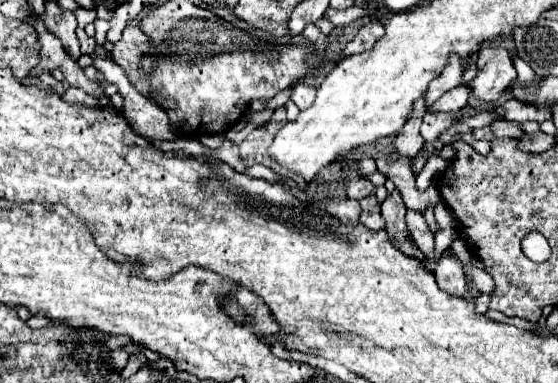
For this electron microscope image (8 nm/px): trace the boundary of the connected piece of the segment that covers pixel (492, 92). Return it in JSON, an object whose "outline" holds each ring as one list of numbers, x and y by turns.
{"outline":[[481,47,479,49,479,71,471,81,473,95,481,101,497,101,505,87,517,79,509,51,503,47]]}

